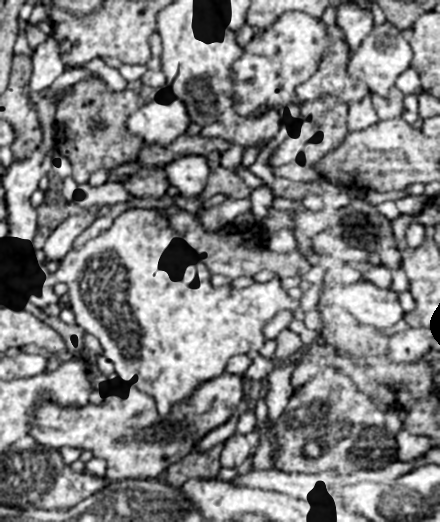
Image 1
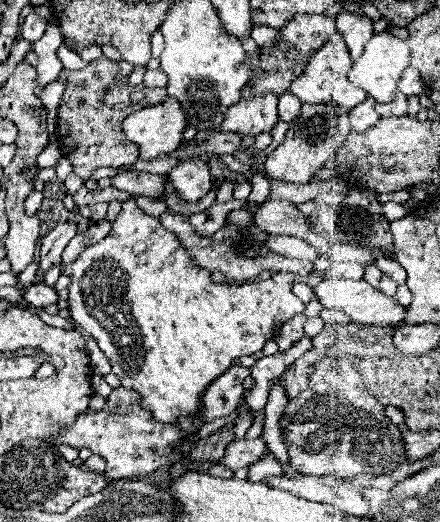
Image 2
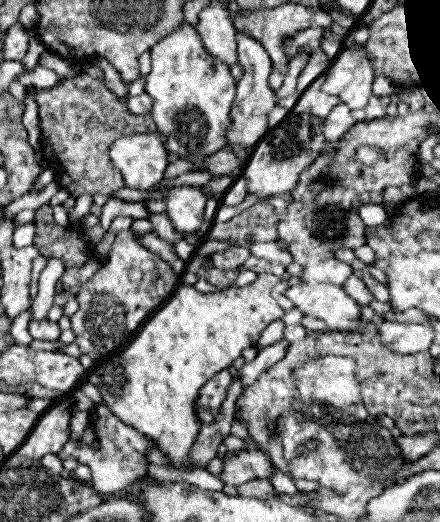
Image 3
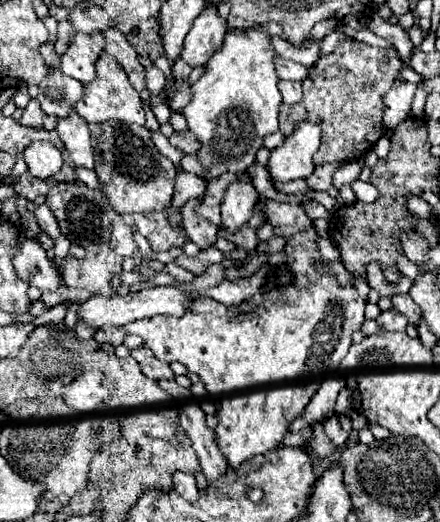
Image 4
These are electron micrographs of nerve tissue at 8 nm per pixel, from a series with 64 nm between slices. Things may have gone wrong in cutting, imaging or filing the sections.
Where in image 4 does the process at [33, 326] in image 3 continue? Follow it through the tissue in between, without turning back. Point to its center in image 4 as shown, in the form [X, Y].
[391, 320]

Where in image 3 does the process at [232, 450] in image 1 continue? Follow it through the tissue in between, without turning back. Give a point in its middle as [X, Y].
[240, 470]

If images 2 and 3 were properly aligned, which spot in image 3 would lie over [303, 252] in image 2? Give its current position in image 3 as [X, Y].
[278, 256]

